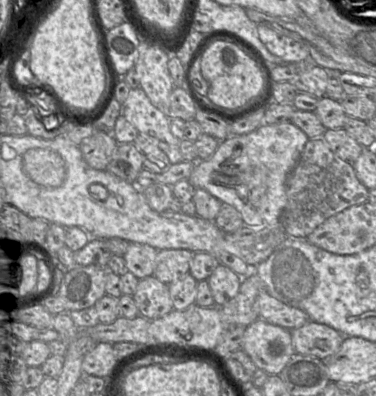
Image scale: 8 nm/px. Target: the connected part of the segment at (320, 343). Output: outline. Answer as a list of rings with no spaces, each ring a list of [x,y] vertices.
[[[308,322],[290,332],[295,354],[320,360],[332,356],[345,338],[335,329],[316,322]]]

